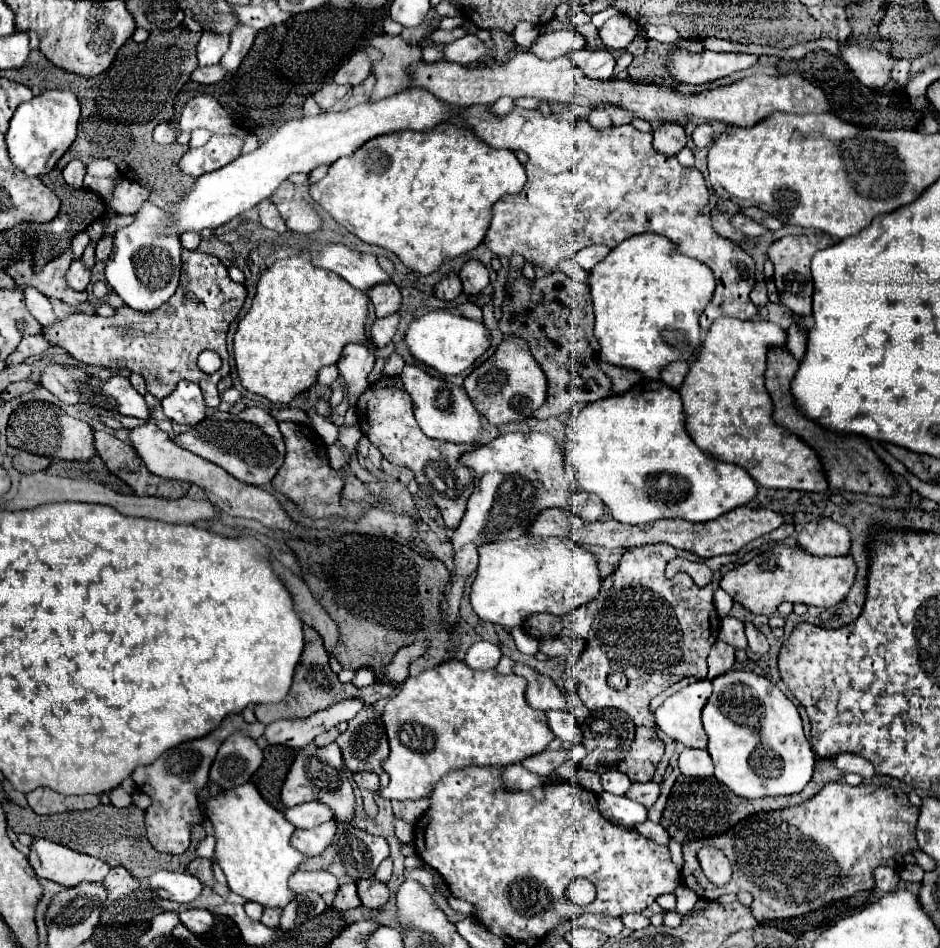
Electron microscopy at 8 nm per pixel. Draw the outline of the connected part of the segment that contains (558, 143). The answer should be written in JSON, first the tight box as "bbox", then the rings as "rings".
{"bbox":[460,106,758,332],"rings":[[[484,106],[464,108],[460,110],[460,116],[488,146],[500,150],[522,150],[528,156],[528,182],[524,190],[518,196],[498,200],[492,208],[492,220],[484,244],[498,258],[520,254],[526,262],[540,266],[546,274],[552,274],[560,270],[562,260],[574,258],[582,248],[590,244],[616,248],[620,242],[636,234],[650,232],[668,238],[682,254],[692,256],[712,268],[718,286],[714,300],[700,316],[700,328],[704,332],[708,332],[712,322],[720,316],[752,320],[758,314],[758,308],[748,296],[754,288],[754,260],[738,244],[718,236],[712,230],[708,188],[702,174],[696,168],[690,168],[690,174],[674,174],[674,162],[668,156],[654,152],[652,134],[638,132],[634,126],[610,126],[604,130],[596,130],[586,120],[572,114],[550,114],[544,118],[538,110],[524,110],[518,106],[504,118],[492,116]]]}

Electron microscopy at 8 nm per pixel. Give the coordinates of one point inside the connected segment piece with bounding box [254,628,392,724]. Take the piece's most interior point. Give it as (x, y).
(315, 686)

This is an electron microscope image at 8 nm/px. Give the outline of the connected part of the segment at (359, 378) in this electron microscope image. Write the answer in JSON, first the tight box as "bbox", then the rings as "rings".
{"bbox":[336,344,374,407],"rings":[[[348,344],[336,366],[340,370],[340,378],[344,378],[349,404],[355,407],[362,392],[368,388],[366,376],[374,366],[374,354],[364,344]]]}

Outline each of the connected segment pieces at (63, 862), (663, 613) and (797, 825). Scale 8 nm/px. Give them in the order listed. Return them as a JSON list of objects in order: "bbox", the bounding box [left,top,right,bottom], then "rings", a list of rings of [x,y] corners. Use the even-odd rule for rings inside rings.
[{"bbox":[28,838,110,886],"rings":[[[34,838],[28,856],[38,878],[58,882],[62,886],[78,886],[80,882],[102,882],[110,870],[100,858],[74,852],[48,838]]]},{"bbox":[562,544,734,782],"rings":[[[652,544],[628,550],[622,556],[616,574],[604,578],[600,596],[562,618],[562,624],[574,636],[586,640],[586,650],[574,664],[574,678],[582,702],[590,710],[616,706],[628,712],[636,724],[636,740],[632,742],[626,758],[618,762],[618,770],[632,782],[652,780],[652,774],[664,756],[664,742],[656,736],[656,720],[650,712],[650,700],[684,676],[706,678],[706,658],[718,640],[720,618],[712,598],[720,588],[722,564],[726,560],[732,562],[734,558],[704,560],[710,564],[714,580],[706,588],[696,588],[692,578],[686,574],[676,574],[672,580],[664,576],[666,564],[682,554],[692,562],[700,562],[694,552],[678,550],[670,544]],[[614,670],[626,672],[628,688],[624,692],[610,690],[606,684],[608,674]]]},{"bbox":[682,782,920,922],"rings":[[[830,782],[830,784],[826,784],[814,798],[806,800],[804,804],[800,804],[800,806],[796,806],[796,808],[784,808],[784,810],[768,812],[768,814],[766,814],[766,812],[760,812],[760,816],[750,816],[750,818],[742,820],[740,824],[736,824],[730,832],[726,832],[726,834],[722,834],[722,836],[716,836],[714,840],[706,840],[706,842],[712,842],[712,846],[718,846],[718,848],[728,856],[728,860],[730,860],[730,864],[732,864],[732,880],[730,880],[726,886],[722,886],[722,888],[714,886],[714,884],[704,876],[704,872],[702,872],[702,868],[700,868],[700,862],[698,862],[698,848],[702,848],[704,842],[694,842],[694,844],[684,846],[684,848],[682,848],[682,852],[684,852],[682,884],[688,886],[690,890],[694,890],[694,892],[696,892],[700,898],[704,898],[704,900],[714,900],[714,898],[718,898],[718,896],[722,896],[722,894],[728,894],[728,892],[746,890],[746,892],[750,892],[750,894],[754,896],[754,902],[752,902],[750,908],[752,908],[752,914],[754,914],[754,918],[756,918],[758,922],[776,920],[776,918],[802,916],[802,914],[814,912],[814,910],[818,910],[818,908],[822,908],[822,906],[826,906],[826,904],[830,904],[830,902],[834,902],[834,900],[850,898],[850,896],[854,896],[854,894],[860,892],[860,890],[872,890],[872,888],[874,888],[874,870],[876,870],[878,866],[892,866],[894,870],[900,870],[900,868],[904,866],[904,856],[906,856],[906,854],[912,854],[912,852],[916,852],[916,850],[920,850],[920,848],[918,848],[918,842],[916,842],[916,822],[918,822],[918,816],[920,816],[918,812],[920,812],[920,810],[910,804],[908,796],[906,796],[900,788],[894,790],[894,788],[874,788],[874,786],[868,786],[868,784],[850,786],[850,784],[846,784],[846,782]]]}]

